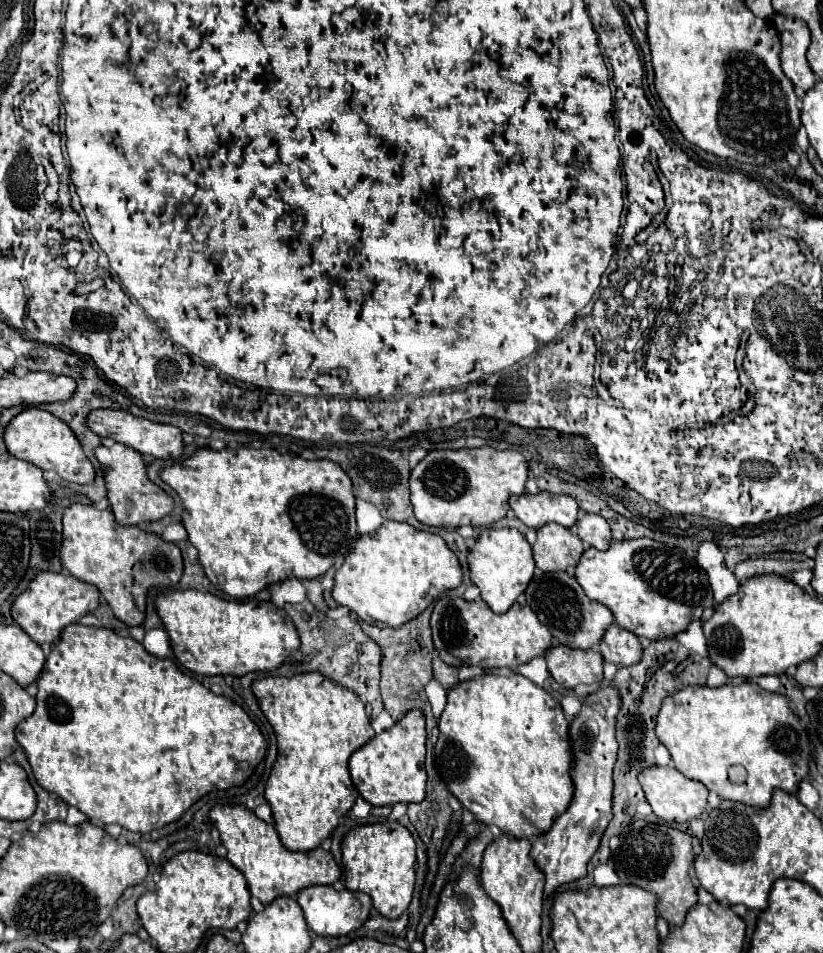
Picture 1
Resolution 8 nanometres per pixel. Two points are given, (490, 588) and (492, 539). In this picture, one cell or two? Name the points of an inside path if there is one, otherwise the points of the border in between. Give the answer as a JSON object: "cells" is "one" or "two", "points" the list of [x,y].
{"cells":"one","points":[[503,564]]}

